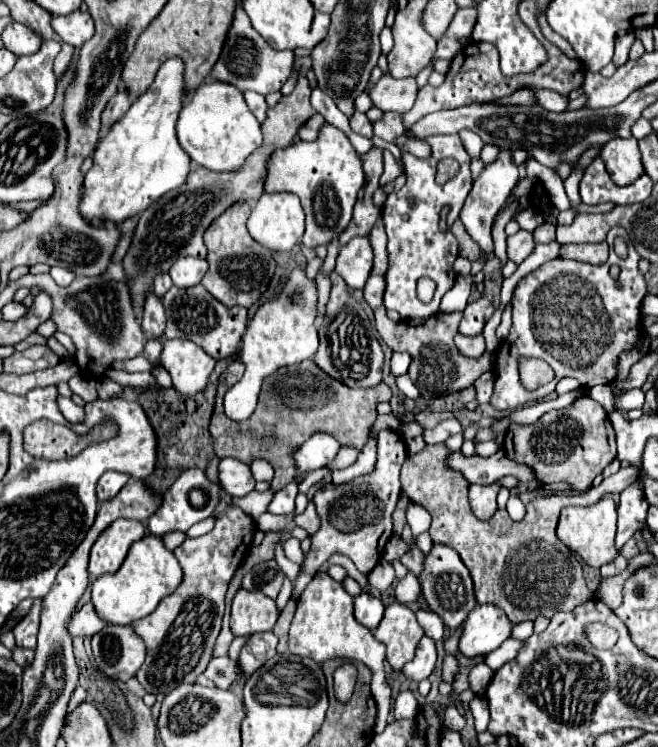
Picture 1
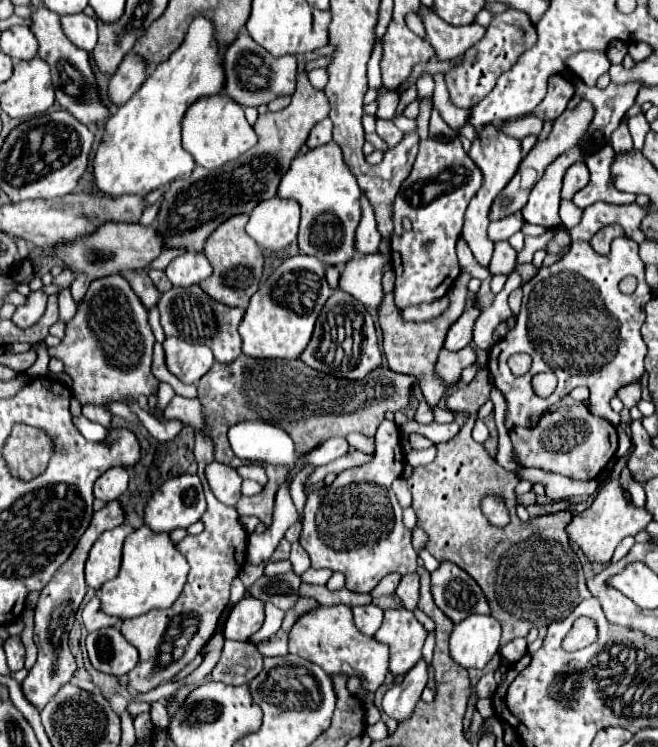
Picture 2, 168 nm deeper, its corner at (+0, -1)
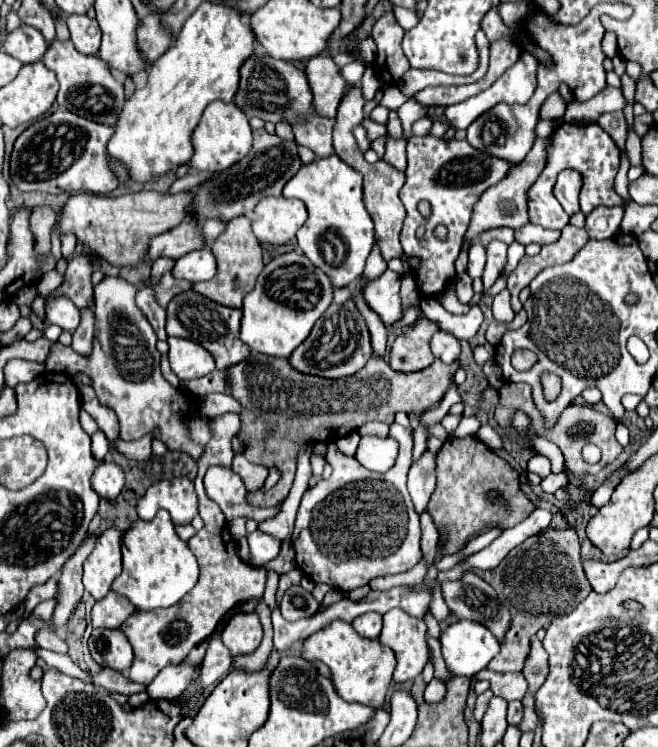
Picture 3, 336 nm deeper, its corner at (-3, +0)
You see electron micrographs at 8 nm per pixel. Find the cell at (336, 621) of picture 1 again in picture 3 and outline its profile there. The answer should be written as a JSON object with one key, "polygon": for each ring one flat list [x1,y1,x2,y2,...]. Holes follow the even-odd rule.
{"polygon":[[331,621,327,629,321,629,319,633,313,633,307,641,303,641,301,657,311,663,313,661,325,663,333,673,333,683,337,693,345,701,369,707,383,707,391,685,391,675,395,669,395,655,391,647,381,645,375,639,359,637,359,633,355,633,351,623]]}

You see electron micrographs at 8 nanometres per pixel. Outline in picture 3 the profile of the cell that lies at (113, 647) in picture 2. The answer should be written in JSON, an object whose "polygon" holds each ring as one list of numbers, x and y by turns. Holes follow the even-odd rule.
{"polygon":[[93,629,89,651,101,667,115,671,127,671,133,663,133,649,119,629]]}

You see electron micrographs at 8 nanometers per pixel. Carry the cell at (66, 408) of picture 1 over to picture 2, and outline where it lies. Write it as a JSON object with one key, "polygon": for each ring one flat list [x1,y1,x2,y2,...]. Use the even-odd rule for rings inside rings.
{"polygon":[[80,416,80,418,74,418,76,422,76,428,80,430,80,434,86,438,86,440,92,440,92,442,102,442,106,436,108,436,108,430,96,422,90,422,88,418]]}

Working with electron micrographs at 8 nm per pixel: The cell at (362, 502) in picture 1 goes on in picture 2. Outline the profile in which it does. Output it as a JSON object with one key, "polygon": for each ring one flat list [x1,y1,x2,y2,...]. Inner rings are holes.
{"polygon":[[384,420,376,432,374,460,366,466,344,470,330,486,310,488,304,506,304,524,300,532,300,546,308,552,312,568,328,568,346,576,346,588,352,592,370,592,386,574,416,572,418,554,412,548,412,530,402,522,402,508,392,492,392,482,400,478,406,458,400,450,400,430,394,422]]}

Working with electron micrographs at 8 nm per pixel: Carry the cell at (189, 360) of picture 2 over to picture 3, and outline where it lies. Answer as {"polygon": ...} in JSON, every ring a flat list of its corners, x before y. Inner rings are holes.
{"polygon":[[169,337,167,343,169,343,169,363,179,379,183,381,197,379,215,371,215,361,211,353,201,345,179,337]]}

